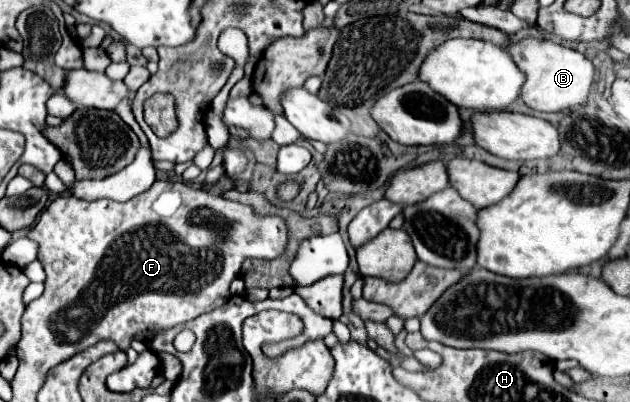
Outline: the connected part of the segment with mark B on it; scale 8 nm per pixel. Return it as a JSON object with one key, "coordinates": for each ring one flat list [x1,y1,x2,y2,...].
{"coordinates":[[523,38,505,46,505,50,521,68,521,72,525,72,525,84,521,88,519,98,529,108,541,112,565,112,587,100,593,86,595,70,593,64,581,52,539,38]]}

